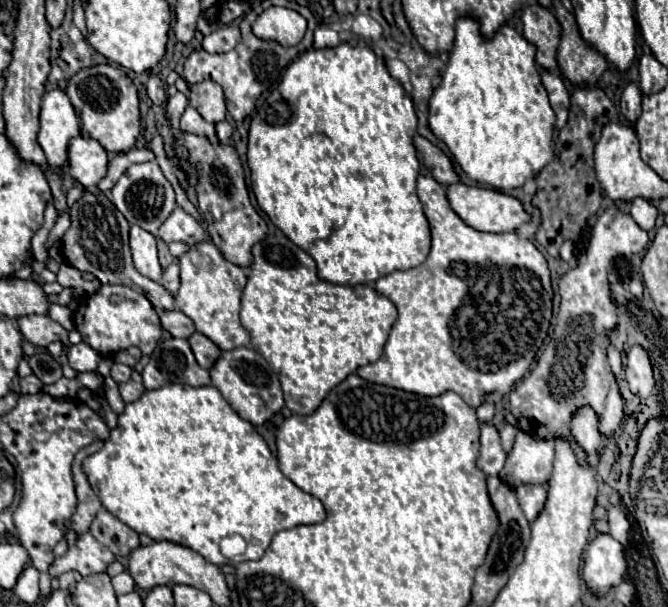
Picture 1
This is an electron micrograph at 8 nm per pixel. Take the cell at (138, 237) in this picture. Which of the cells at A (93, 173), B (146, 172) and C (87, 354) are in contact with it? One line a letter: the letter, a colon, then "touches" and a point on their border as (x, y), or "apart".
A: apart
B: touches (143, 228)
C: apart

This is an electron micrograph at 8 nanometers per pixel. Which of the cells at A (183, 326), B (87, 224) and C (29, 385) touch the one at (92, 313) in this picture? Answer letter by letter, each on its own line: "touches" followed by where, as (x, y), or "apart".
A: touches (159, 321)
B: touches (134, 290)
C: apart

